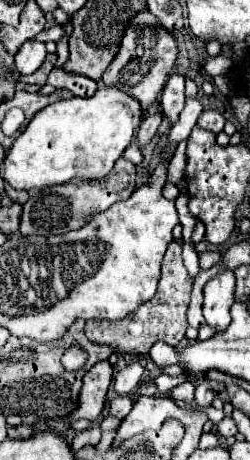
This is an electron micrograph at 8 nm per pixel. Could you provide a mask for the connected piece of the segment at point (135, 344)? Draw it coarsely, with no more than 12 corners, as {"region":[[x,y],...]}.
{"region":[[181,244],[167,246],[157,294],[119,320],[85,334],[119,354],[147,354],[187,330],[193,280]]}

